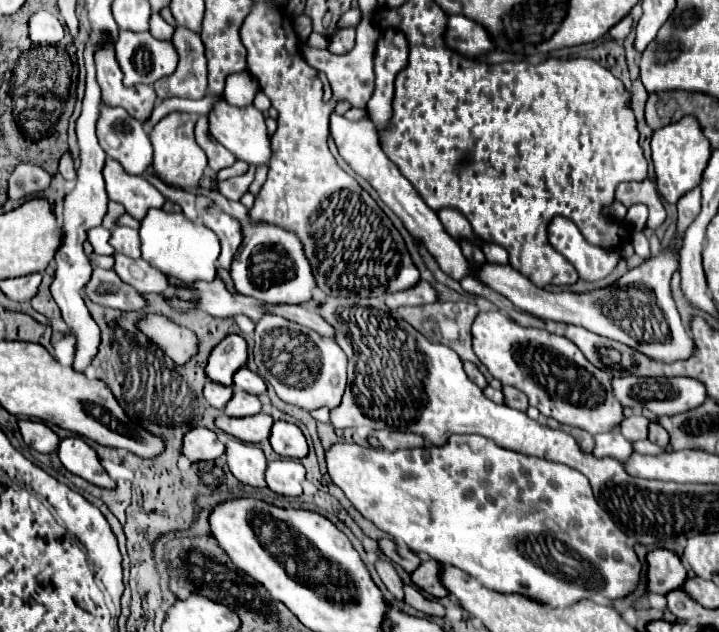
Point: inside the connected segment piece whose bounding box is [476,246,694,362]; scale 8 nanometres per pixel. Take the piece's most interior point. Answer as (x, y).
(638, 309)

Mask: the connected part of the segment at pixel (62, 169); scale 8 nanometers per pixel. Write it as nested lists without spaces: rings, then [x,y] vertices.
[[[68,150],[62,158],[60,158],[60,166],[58,166],[58,172],[68,180],[76,180],[76,160],[72,158],[72,152]]]

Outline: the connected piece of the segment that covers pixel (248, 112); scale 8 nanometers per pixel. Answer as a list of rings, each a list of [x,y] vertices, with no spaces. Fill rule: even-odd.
[[[224,98],[216,100],[212,110],[208,112],[208,130],[210,134],[224,146],[228,148],[238,160],[244,160],[248,164],[260,166],[260,164],[268,164],[272,152],[270,152],[270,140],[266,134],[266,124],[264,124],[264,116],[256,106],[232,106],[228,104]]]

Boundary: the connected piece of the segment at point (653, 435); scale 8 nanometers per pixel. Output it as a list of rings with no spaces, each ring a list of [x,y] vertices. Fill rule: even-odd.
[[[650,424],[648,440],[654,442],[654,444],[658,444],[658,446],[662,446],[662,448],[670,446],[670,436],[668,436],[668,432],[660,424]]]

